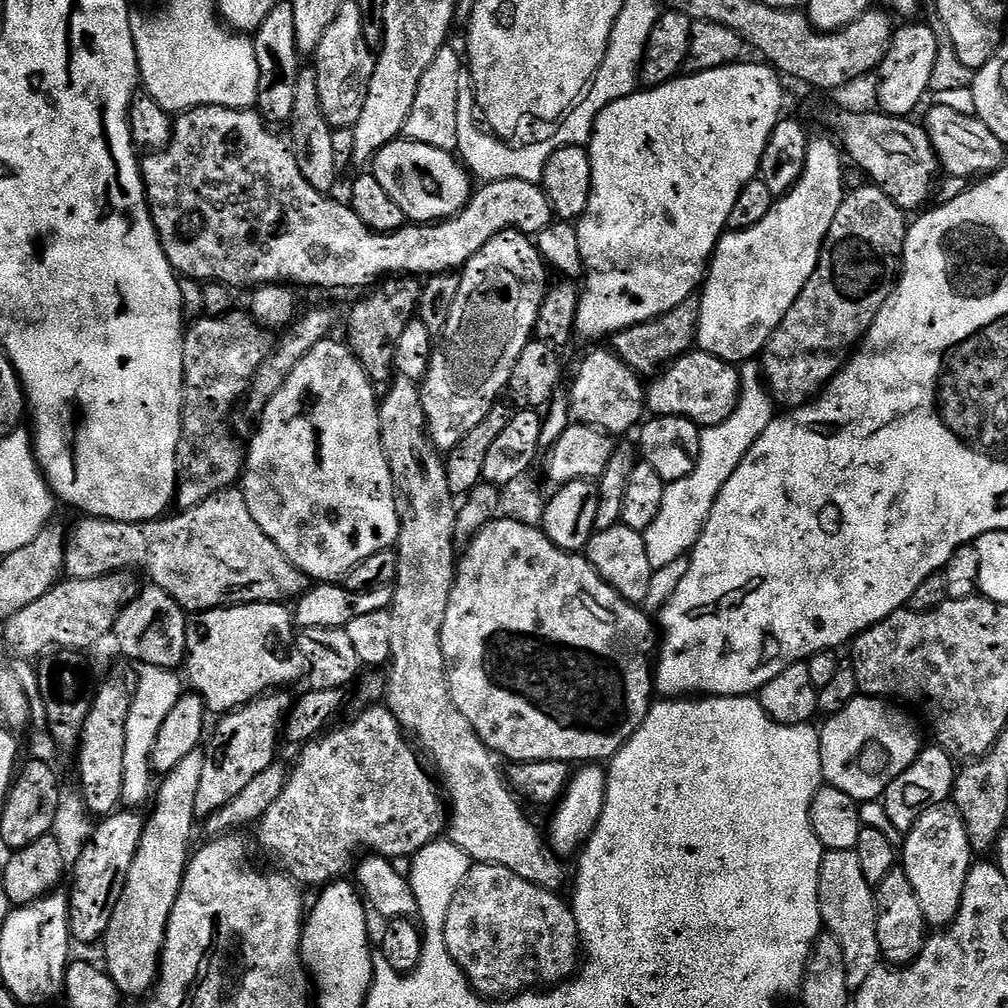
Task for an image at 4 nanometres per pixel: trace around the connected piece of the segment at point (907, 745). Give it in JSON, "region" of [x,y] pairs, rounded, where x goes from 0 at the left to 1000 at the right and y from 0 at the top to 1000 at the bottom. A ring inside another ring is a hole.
{"region":[[[850,688],[835,704],[824,707],[818,713],[821,715],[817,722],[813,723],[813,747],[816,773],[824,781],[843,788],[850,796],[872,795],[887,776],[887,772],[894,770],[910,754],[915,745],[913,726],[909,723],[908,716],[893,702],[896,701],[877,692]]]}

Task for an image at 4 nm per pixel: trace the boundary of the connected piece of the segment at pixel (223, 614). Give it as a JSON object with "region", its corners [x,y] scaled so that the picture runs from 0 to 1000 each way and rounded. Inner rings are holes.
{"region":[[[271,597],[268,599],[231,599],[224,603],[208,603],[205,607],[196,607],[189,612],[187,620],[187,654],[185,664],[187,663],[187,675],[190,678],[189,686],[195,690],[199,690],[202,699],[206,701],[207,707],[225,708],[231,706],[234,702],[239,702],[241,698],[246,698],[250,694],[255,694],[257,690],[263,689],[271,685],[282,685],[293,675],[301,676],[306,669],[306,654],[298,640],[296,630],[296,620],[292,614],[292,607],[289,602],[281,603],[281,598]]]}

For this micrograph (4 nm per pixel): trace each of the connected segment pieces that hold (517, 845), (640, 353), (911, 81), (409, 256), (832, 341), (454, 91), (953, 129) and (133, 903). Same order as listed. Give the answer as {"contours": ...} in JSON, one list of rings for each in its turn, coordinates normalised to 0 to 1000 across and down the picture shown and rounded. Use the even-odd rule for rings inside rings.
{"contours":[[[[397,371],[388,378],[387,384],[384,388],[385,387],[386,389],[383,390],[382,393],[380,390],[379,396],[376,398],[379,442],[381,443],[383,454],[387,458],[387,466],[389,467],[389,473],[393,476],[394,485],[396,485],[400,491],[401,488],[405,491],[405,504],[409,507],[409,512],[402,511],[400,513],[397,535],[395,537],[397,567],[393,571],[393,577],[389,589],[389,602],[387,604],[389,612],[391,613],[391,641],[393,642],[393,645],[389,648],[389,654],[387,656],[387,664],[389,663],[389,668],[384,668],[383,671],[383,700],[388,703],[390,708],[395,712],[402,725],[405,725],[410,731],[412,731],[415,738],[415,733],[417,733],[418,739],[416,738],[416,741],[418,743],[425,742],[426,748],[430,750],[434,760],[437,761],[438,768],[440,769],[440,776],[444,780],[444,786],[442,782],[442,790],[446,795],[446,832],[448,836],[453,837],[453,839],[456,840],[464,850],[471,854],[471,856],[502,859],[502,863],[510,863],[510,867],[522,871],[524,875],[530,875],[536,881],[544,881],[547,885],[555,886],[557,884],[556,880],[560,877],[561,854],[557,852],[553,846],[548,844],[545,834],[541,832],[541,830],[539,833],[539,831],[536,830],[535,823],[524,814],[523,808],[516,803],[517,795],[510,789],[498,762],[496,766],[495,760],[492,759],[492,757],[494,757],[493,751],[478,736],[478,732],[474,732],[474,728],[468,723],[466,716],[462,716],[462,708],[458,708],[458,704],[454,704],[454,700],[449,696],[448,689],[444,684],[444,658],[438,649],[438,623],[442,617],[442,601],[446,597],[446,589],[448,588],[448,582],[452,576],[452,569],[454,566],[454,547],[452,548],[452,540],[454,541],[454,533],[452,530],[454,496],[453,493],[448,491],[448,487],[446,486],[441,453],[438,451],[433,441],[429,439],[429,435],[425,430],[425,416],[421,413],[421,400],[417,394],[419,388],[418,382],[414,380],[414,378]]],[[[688,292],[685,296],[681,296],[681,300],[669,304],[669,308],[661,312],[612,329],[606,334],[605,341],[611,351],[616,353],[626,365],[630,365],[636,371],[642,371],[646,365],[654,366],[656,363],[662,363],[673,354],[688,348],[692,341],[690,332],[693,322],[694,294]]],[[[901,22],[898,24],[901,24],[898,26],[898,28],[890,27],[888,31],[885,33],[885,45],[883,46],[883,50],[879,54],[879,58],[874,62],[872,68],[871,68],[871,76],[873,75],[873,80],[869,83],[869,99],[871,102],[872,110],[881,112],[882,115],[895,115],[898,117],[904,116],[906,114],[905,110],[908,109],[909,106],[912,105],[913,102],[917,99],[917,94],[922,94],[923,91],[923,79],[924,74],[926,72],[927,68],[927,62],[930,61],[930,55],[931,55],[931,38],[929,37],[930,29],[928,27],[926,28],[920,28],[917,24],[905,24],[909,22]]],[[[202,103],[198,107],[188,107],[187,110],[178,112],[173,119],[171,140],[159,151],[147,151],[142,156],[141,170],[147,191],[147,204],[151,207],[151,219],[155,221],[155,230],[159,234],[159,242],[167,254],[167,259],[180,275],[199,280],[219,280],[235,287],[246,285],[246,288],[279,280],[291,283],[311,282],[313,286],[361,286],[364,282],[372,283],[378,276],[393,276],[398,272],[424,276],[435,274],[438,270],[459,267],[460,263],[466,260],[466,256],[470,256],[470,252],[474,252],[478,244],[486,240],[486,236],[490,236],[500,227],[510,226],[514,230],[531,232],[542,228],[542,224],[550,220],[548,197],[536,183],[522,181],[518,177],[502,177],[483,180],[476,185],[480,187],[473,186],[464,197],[464,203],[443,218],[434,218],[427,222],[409,220],[393,230],[373,230],[367,224],[363,224],[363,220],[359,220],[359,216],[355,216],[353,209],[344,201],[336,202],[335,199],[329,198],[333,196],[328,193],[312,188],[312,185],[302,176],[297,154],[288,146],[287,140],[282,140],[269,126],[273,127],[257,110],[250,107],[225,107],[215,103]]],[[[865,181],[858,184],[858,187],[849,187],[846,190],[844,188],[838,193],[835,204],[831,204],[831,212],[827,212],[823,232],[817,241],[817,251],[813,253],[813,263],[800,280],[796,292],[792,292],[788,304],[784,304],[780,315],[776,315],[756,350],[757,372],[775,402],[803,400],[821,378],[832,371],[839,360],[838,354],[833,352],[841,348],[844,350],[856,338],[871,308],[875,308],[879,296],[883,296],[889,287],[897,261],[897,241],[903,222],[897,207],[891,205],[876,187]]],[[[448,46],[435,50],[435,58],[427,62],[423,73],[419,73],[419,81],[415,81],[415,97],[411,97],[411,109],[407,109],[407,117],[403,117],[403,125],[400,129],[400,134],[404,138],[438,147],[443,151],[452,151],[454,81],[462,71],[462,63],[458,56],[457,60]]],[[[929,103],[921,111],[921,116],[915,119],[925,144],[928,145],[930,154],[933,156],[933,164],[941,176],[954,175],[963,177],[971,176],[973,173],[983,173],[997,166],[996,151],[998,145],[973,121],[972,116],[967,113],[959,115],[940,103]],[[971,171],[976,171],[972,172]]],[[[198,744],[188,748],[160,773],[163,774],[160,778],[158,775],[150,799],[151,811],[146,811],[141,835],[133,847],[117,899],[113,899],[113,911],[109,911],[109,919],[101,934],[106,966],[124,989],[142,989],[157,975],[167,916],[192,841],[190,824],[196,816],[192,791],[200,776],[200,764],[204,764],[202,751],[203,747]]]]}

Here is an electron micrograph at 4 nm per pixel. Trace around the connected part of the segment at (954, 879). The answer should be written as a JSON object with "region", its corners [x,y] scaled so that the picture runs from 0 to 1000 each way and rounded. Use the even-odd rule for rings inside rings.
{"region":[[[947,797],[929,798],[925,802],[920,802],[909,813],[909,816],[900,822],[899,829],[901,829],[901,834],[897,837],[897,845],[895,841],[895,864],[903,871],[903,875],[911,887],[911,893],[915,895],[917,912],[925,919],[943,918],[954,899],[960,864],[964,862],[966,856],[966,842],[960,830],[960,819],[954,808]]]}

